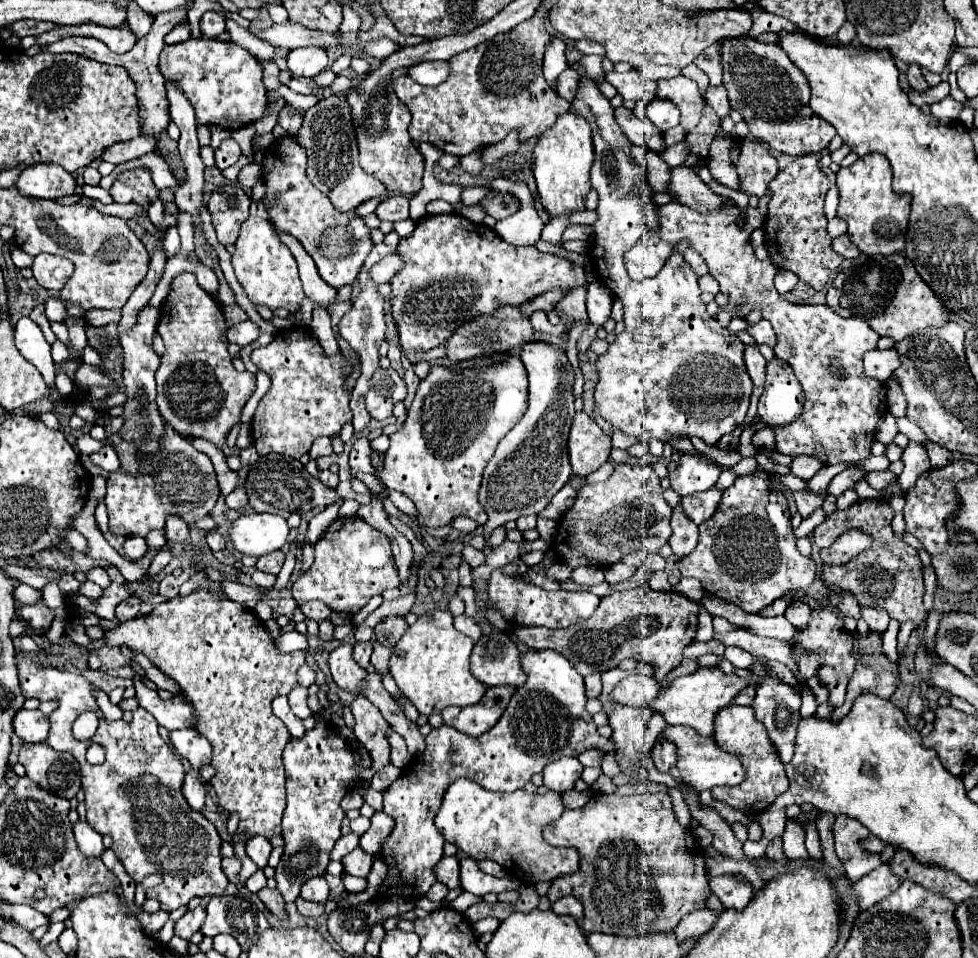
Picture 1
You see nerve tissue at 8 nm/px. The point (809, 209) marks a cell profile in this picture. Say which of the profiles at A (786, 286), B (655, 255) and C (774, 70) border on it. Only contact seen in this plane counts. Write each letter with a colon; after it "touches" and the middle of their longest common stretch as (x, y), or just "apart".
A: touches (791, 272)
B: touches (773, 262)
C: touches (808, 154)

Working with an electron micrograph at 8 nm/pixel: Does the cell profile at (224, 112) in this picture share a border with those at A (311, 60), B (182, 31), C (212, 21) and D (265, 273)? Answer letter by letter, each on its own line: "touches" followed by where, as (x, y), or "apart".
A: apart
B: touches (178, 42)
C: touches (208, 38)
D: apart

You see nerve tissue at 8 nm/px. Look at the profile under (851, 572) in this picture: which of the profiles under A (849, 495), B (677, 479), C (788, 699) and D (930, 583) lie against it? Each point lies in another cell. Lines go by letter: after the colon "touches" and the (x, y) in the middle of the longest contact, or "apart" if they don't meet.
A: touches (848, 506)
B: apart
C: apart
D: touches (924, 591)

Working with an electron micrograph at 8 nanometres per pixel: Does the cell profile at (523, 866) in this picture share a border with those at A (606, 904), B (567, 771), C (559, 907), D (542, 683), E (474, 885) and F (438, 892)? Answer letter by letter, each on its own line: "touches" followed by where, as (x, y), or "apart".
A: touches (560, 846)
B: touches (555, 791)
C: apart
D: touches (469, 780)
E: touches (513, 878)
F: apart

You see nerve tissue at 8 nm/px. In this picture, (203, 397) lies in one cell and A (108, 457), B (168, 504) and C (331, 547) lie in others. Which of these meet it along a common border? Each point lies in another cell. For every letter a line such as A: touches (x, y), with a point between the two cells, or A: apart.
A: apart
B: touches (176, 430)
C: apart

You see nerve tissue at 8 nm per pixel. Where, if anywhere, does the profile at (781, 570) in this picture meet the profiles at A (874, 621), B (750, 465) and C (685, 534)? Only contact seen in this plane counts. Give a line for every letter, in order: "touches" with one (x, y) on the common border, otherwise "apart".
A: apart
B: touches (749, 474)
C: touches (696, 546)

